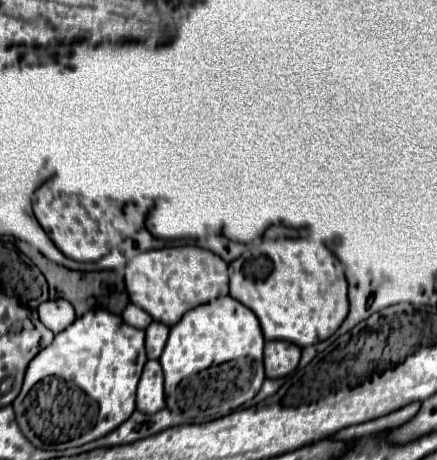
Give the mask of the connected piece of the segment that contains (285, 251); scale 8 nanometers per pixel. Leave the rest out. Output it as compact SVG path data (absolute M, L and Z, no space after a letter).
M277 238L255 240L247 250L229 264L229 296L253 310L261 322L265 340L287 340L299 348L327 340L347 318L347 280L339 260L325 248L323 242L311 238Z

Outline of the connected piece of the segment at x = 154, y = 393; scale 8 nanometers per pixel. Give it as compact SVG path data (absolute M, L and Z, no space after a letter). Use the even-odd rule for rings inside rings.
M147 360L137 386L137 410L153 414L163 408L165 408L163 370L159 360Z

